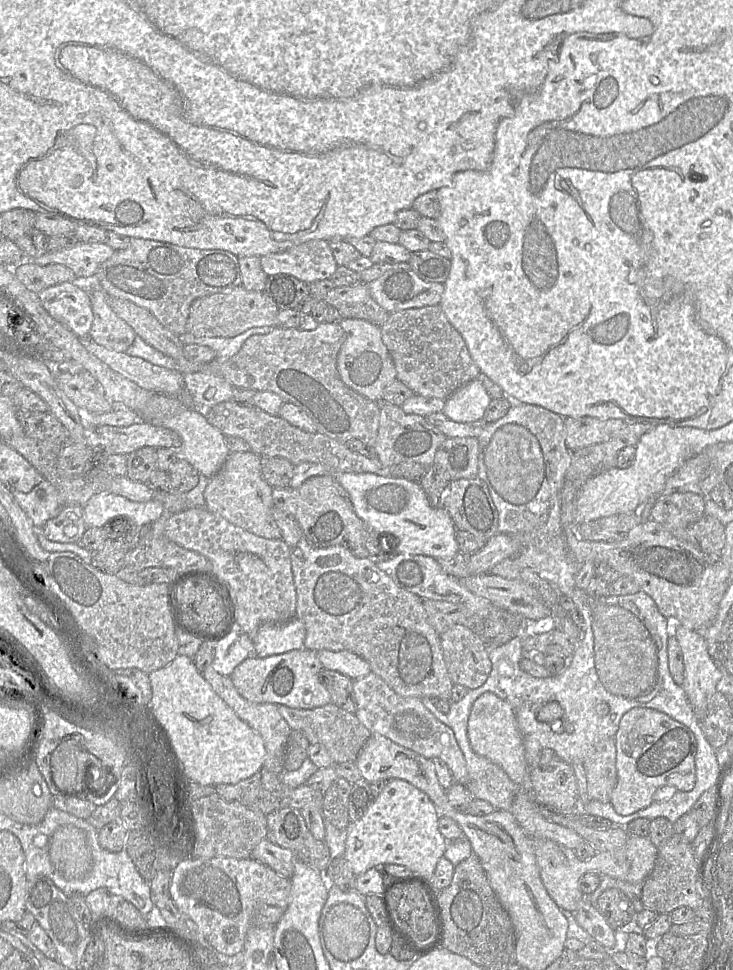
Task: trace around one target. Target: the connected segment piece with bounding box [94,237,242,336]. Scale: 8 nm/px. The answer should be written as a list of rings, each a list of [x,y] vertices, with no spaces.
[[[131,237],[127,248],[114,250],[111,257],[100,265],[94,281],[108,296],[126,299],[148,309],[163,326],[180,336],[187,332],[186,322],[191,304],[196,298],[230,291],[241,285],[242,279],[238,256],[227,250],[190,248],[170,242]]]

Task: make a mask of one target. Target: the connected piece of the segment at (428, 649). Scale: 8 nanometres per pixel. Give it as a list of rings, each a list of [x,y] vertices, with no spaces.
[[[274,503],[272,516],[281,531],[282,539],[285,541],[290,550],[292,573],[297,593],[296,617],[304,623],[306,628],[304,648],[312,651],[331,650],[352,652],[366,660],[370,664],[372,672],[382,678],[384,682],[398,695],[403,697],[415,697],[419,699],[424,697],[438,697],[450,701],[452,687],[454,684],[451,681],[443,658],[440,635],[438,635],[434,628],[428,623],[426,612],[423,606],[423,599],[397,586],[385,572],[378,568],[376,564],[377,561],[370,557],[357,558],[346,548],[340,545],[335,545],[328,548],[313,547],[305,538],[296,520],[290,515],[285,514],[283,511],[276,508]]]

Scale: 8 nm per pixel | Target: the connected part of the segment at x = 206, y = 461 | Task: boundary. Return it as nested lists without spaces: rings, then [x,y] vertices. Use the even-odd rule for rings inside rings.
[[[184,409],[164,419],[160,427],[170,429],[180,436],[182,444],[177,450],[178,456],[187,460],[207,478],[213,477],[221,470],[231,453],[226,445],[225,436],[194,409]]]

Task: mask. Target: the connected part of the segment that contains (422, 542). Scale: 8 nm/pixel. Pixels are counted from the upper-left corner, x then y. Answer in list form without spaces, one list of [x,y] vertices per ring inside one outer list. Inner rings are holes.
[[[303,462],[294,465],[290,488],[300,487],[308,478],[333,475],[349,494],[353,508],[367,527],[388,535],[396,554],[418,554],[433,558],[447,558],[459,552],[455,539],[455,524],[442,507],[431,506],[420,483],[404,478],[380,476],[373,473],[333,473],[319,463]]]

